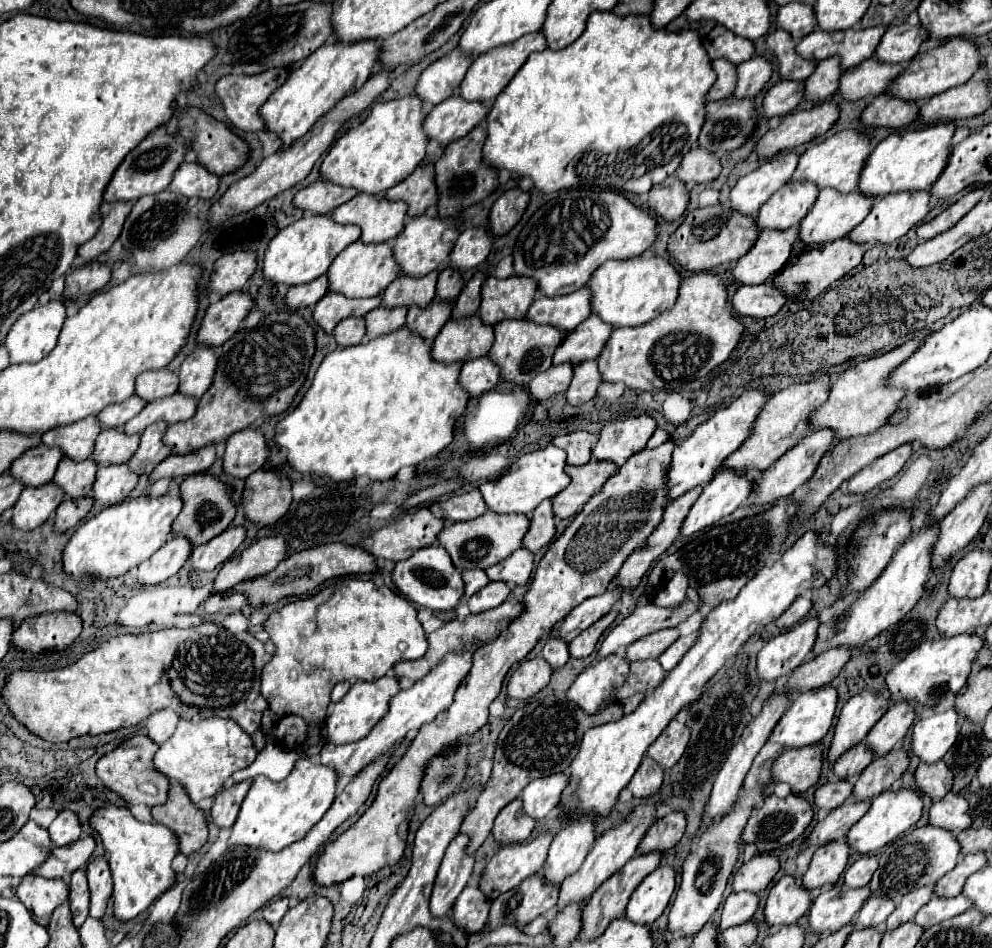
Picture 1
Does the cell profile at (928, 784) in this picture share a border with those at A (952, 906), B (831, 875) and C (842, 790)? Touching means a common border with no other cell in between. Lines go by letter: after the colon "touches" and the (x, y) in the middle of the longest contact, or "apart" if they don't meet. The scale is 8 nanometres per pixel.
A: apart
B: apart
C: apart

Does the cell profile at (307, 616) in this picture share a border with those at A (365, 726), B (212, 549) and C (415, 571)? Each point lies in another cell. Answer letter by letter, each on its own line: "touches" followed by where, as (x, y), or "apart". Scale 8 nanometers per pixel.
A: touches (372, 679)
B: apart
C: touches (407, 598)

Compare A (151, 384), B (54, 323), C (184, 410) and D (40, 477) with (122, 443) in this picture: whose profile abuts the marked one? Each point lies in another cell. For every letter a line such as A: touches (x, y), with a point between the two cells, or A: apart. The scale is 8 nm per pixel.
A: apart
B: apart
C: touches (129, 435)
D: apart

